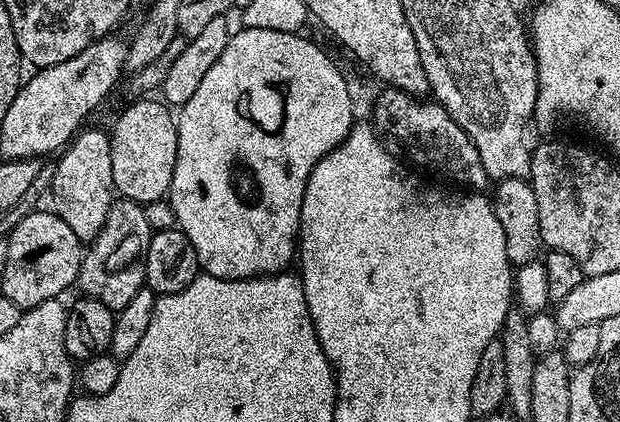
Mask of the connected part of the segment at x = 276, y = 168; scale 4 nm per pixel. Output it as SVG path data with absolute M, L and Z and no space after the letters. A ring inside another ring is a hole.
M243 26L231 34L228 45L224 45L224 53L216 60L216 65L208 69L204 81L200 81L196 93L181 104L177 116L178 148L176 149L176 169L172 173L172 185L168 201L176 213L177 230L188 237L190 244L196 249L199 268L205 274L217 279L257 279L267 275L285 272L290 262L296 259L296 240L302 225L302 202L308 185L308 177L324 156L344 141L356 121L354 103L350 100L350 87L338 67L326 56L322 47L317 47L302 33L277 32L276 29L250 28Z

